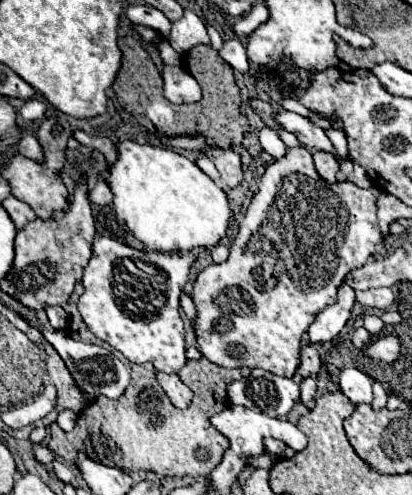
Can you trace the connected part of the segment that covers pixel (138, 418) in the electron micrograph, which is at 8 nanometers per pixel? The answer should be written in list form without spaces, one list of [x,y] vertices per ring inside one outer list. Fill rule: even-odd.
[[[76,283],[74,293],[70,295],[70,301],[64,305],[64,311],[70,315],[70,327],[72,335],[84,343],[96,343],[114,353],[124,365],[130,367],[132,379],[126,387],[124,395],[120,399],[108,399],[108,397],[96,397],[86,409],[84,415],[88,419],[88,433],[92,439],[92,447],[104,465],[120,467],[126,471],[154,471],[158,475],[176,475],[176,477],[206,477],[212,473],[212,469],[222,461],[222,449],[228,449],[228,439],[222,437],[212,425],[210,417],[224,411],[228,407],[228,383],[240,379],[240,369],[224,369],[214,363],[210,363],[206,357],[202,357],[198,363],[186,363],[182,369],[182,381],[190,383],[190,389],[194,391],[192,405],[182,411],[176,409],[166,393],[162,393],[162,387],[156,381],[152,363],[132,365],[128,359],[124,359],[116,349],[110,347],[86,327],[82,321],[76,301],[84,293],[82,283]]]

